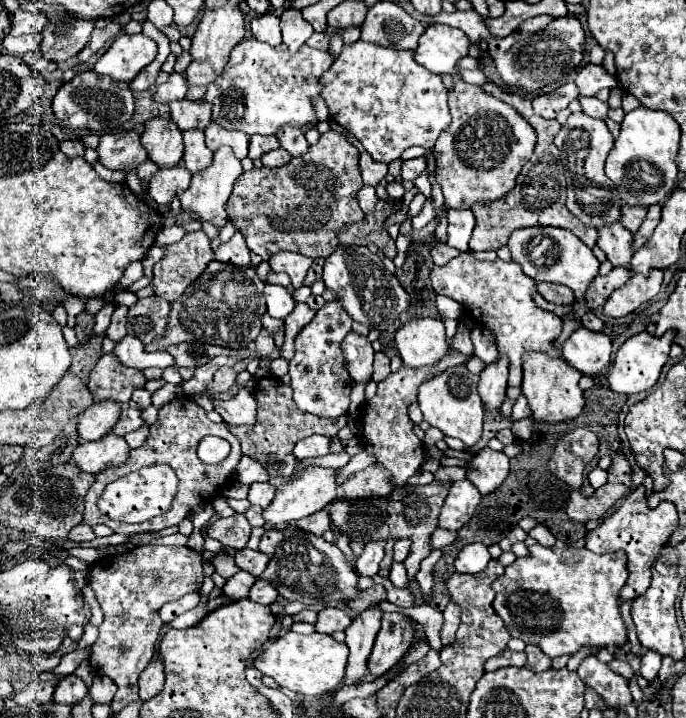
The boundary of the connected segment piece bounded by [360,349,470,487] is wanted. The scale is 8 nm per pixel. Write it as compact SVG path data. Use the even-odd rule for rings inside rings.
M456 349L448 351L444 361L440 361L438 365L430 365L430 367L420 367L420 369L410 369L410 367L400 367L400 371L390 373L388 379L378 383L378 391L372 399L366 401L364 405L364 415L360 415L360 439L364 445L364 451L376 457L376 465L384 465L384 469L388 469L392 473L392 485L394 487L404 487L406 481L418 473L418 469L422 467L426 453L424 453L424 445L422 441L414 435L412 431L412 421L408 417L408 405L416 401L418 397L418 387L440 375L442 371L446 371L448 367L466 363L470 357L458 353Z

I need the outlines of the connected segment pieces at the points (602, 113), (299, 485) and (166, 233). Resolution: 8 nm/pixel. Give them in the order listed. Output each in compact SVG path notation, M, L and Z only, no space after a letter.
M578 97L578 99L580 99L580 103L582 103L582 109L584 109L586 115L596 117L596 119L602 119L602 121L608 119L608 111L610 111L608 103L602 103L602 101L596 99L596 97Z
M322 467L304 469L288 485L282 485L276 489L274 501L264 509L264 521L266 521L266 525L298 521L302 517L308 517L310 513L324 509L330 501L336 499L336 495L338 495L338 491L336 491L336 481L334 481L332 469L322 469Z
M178 225L166 227L166 229L160 229L160 231L158 231L158 237L156 237L156 243L154 243L154 245L158 245L158 247L172 245L172 243L180 241L184 235L186 235L186 231L184 231L182 227L178 227Z

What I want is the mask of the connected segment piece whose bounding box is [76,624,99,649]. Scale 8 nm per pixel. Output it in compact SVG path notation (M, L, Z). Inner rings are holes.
M87 624L85 626L85 628L87 628L87 629L84 631L81 640L79 641L79 643L76 646L76 649L85 648L88 645L92 646L98 638L99 632L98 632L98 628L96 626Z

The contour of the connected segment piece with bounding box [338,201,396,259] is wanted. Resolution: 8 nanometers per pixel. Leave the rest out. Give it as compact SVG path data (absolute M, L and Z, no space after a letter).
M378 201L376 211L368 217L364 217L364 221L360 223L352 223L346 225L344 229L340 229L340 241L344 245L368 245L374 243L386 257L394 259L396 255L396 245L390 239L388 231L384 231L384 221L388 217L390 211L396 211L392 205L386 205L384 201Z

